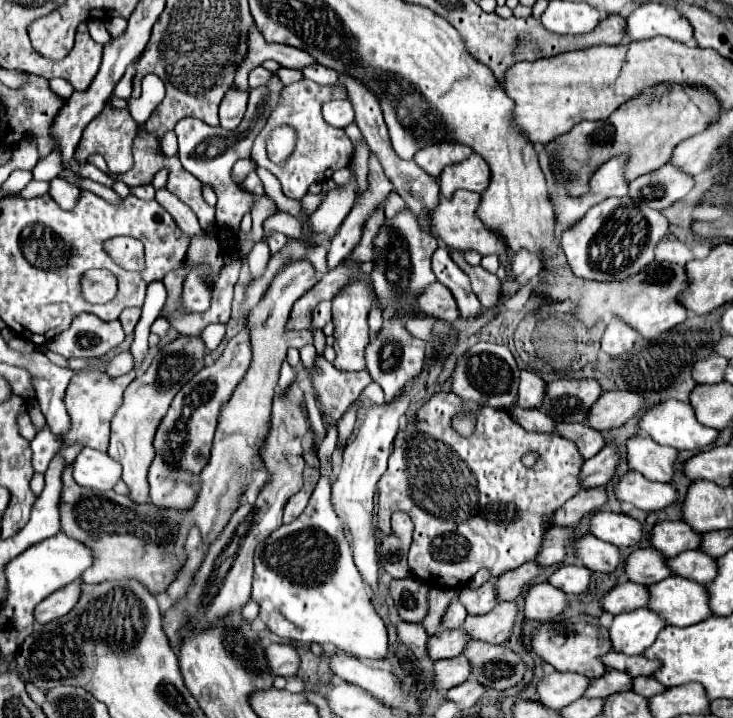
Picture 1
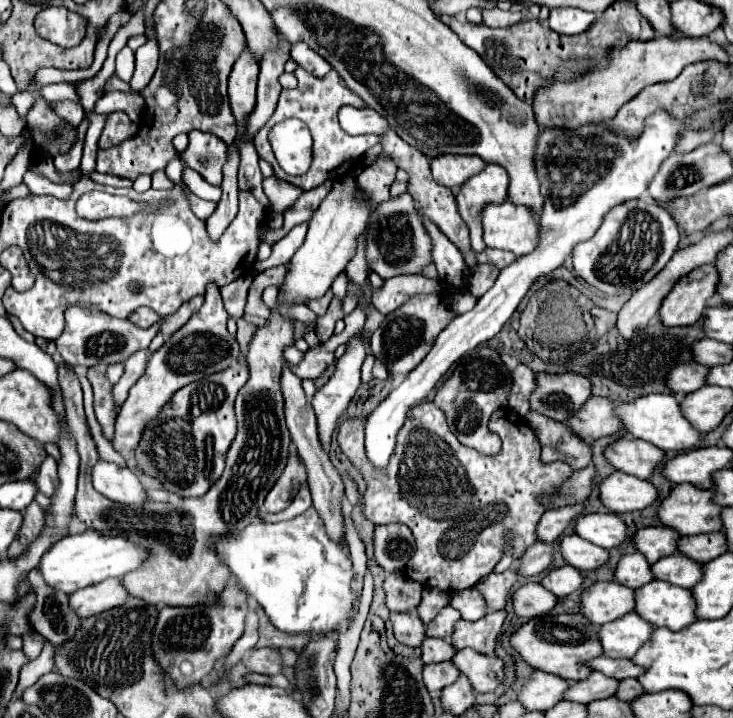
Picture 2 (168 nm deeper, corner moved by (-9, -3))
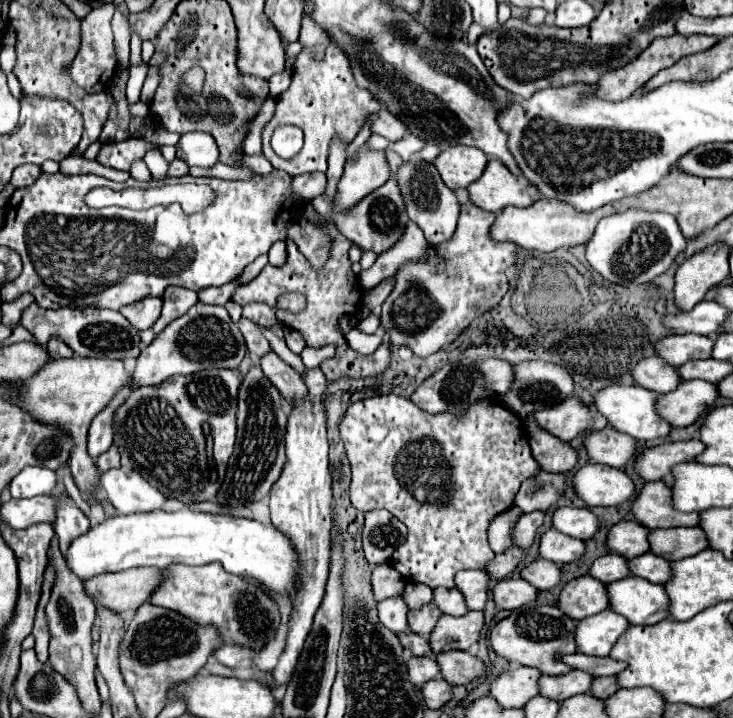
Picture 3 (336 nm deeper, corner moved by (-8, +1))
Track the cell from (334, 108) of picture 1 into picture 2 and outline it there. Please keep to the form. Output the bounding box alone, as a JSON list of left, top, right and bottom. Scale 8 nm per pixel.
[338,106,388,136]

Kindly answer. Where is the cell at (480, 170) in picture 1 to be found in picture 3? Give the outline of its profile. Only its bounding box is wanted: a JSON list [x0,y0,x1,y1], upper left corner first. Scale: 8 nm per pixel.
[467,160,541,212]

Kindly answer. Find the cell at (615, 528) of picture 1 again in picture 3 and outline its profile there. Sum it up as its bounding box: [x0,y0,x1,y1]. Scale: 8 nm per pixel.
[551,508,599,540]

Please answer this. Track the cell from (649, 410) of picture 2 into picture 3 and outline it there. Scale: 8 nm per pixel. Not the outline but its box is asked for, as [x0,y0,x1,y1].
[593,384,671,440]

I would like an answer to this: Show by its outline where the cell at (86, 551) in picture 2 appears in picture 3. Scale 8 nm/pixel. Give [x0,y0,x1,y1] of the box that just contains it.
[65,508,297,594]

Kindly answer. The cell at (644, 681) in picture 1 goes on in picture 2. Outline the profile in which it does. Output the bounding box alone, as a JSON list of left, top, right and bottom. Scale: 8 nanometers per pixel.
[616,678,644,702]

